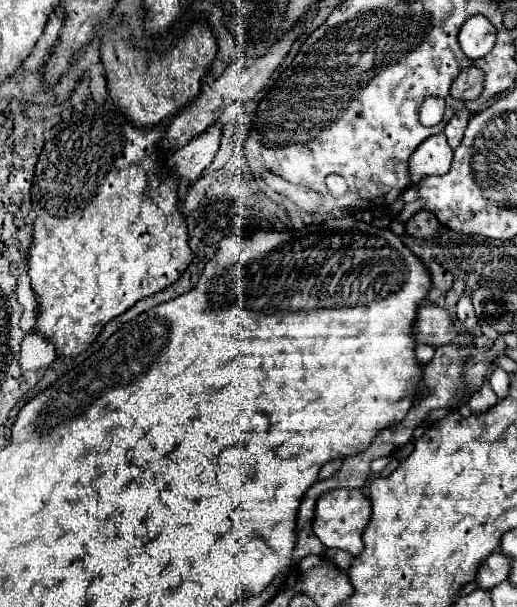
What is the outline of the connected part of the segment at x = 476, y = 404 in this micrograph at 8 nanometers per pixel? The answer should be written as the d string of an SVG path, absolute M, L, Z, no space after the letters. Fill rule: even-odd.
M485 380L483 386L471 396L469 406L471 406L471 412L473 412L473 414L479 414L479 410L487 410L487 408L491 408L491 404L495 404L495 402L497 402L497 394L495 394L493 388L489 386L489 382Z

